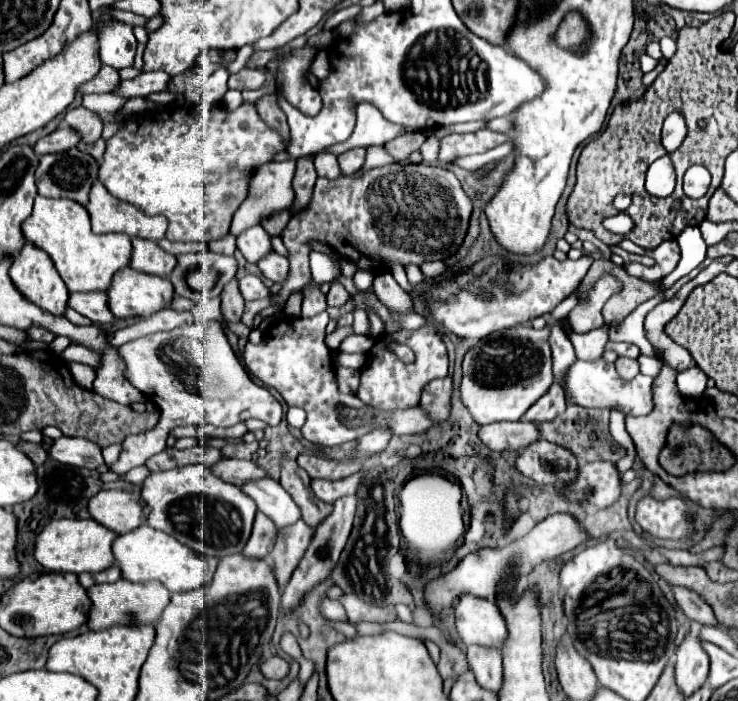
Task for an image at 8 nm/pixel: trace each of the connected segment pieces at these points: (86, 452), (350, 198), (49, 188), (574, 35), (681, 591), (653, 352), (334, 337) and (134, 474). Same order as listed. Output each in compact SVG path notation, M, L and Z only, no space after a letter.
M62 436L62 438L52 442L48 456L58 460L60 464L88 468L88 470L96 470L96 468L104 466L102 450L86 438L66 438L66 436Z
M388 164L382 168L368 170L364 176L340 176L336 180L318 177L312 192L312 200L306 210L300 214L292 214L290 222L286 224L282 232L284 246L290 254L290 272L286 280L280 284L280 292L272 296L272 306L284 308L290 292L302 290L310 282L310 266L308 266L308 254L310 254L310 240L322 240L328 244L338 256L344 256L352 260L358 268L372 268L374 272L386 270L386 260L400 262L400 264L422 264L428 260L444 260L452 252L458 250L460 242L466 236L468 220L472 212L472 202L464 194L458 178L444 168L438 166L424 166L424 164Z
M70 148L60 154L46 154L40 158L40 166L36 172L38 194L46 196L46 198L68 198L68 200L74 200L74 202L86 206L88 192L90 192L94 180L98 180L98 168L100 168L100 162L94 156L90 156L88 152L82 152L78 148Z
M570 12L566 16L566 20L560 24L560 28L556 32L556 40L560 46L574 50L584 44L584 40L588 38L586 32L588 32L586 22L578 16L578 12Z
M670 586L672 594L676 598L678 608L692 620L700 622L700 624L716 624L716 616L712 612L712 608L706 604L706 600L702 600L702 596L698 596L696 592L682 588L682 586Z
M662 292L650 300L646 300L644 304L640 304L632 314L628 314L618 326L610 328L610 342L631 342L639 347L641 354L661 359L661 355L650 342L647 340L644 332L644 318L646 314L658 304L662 302L664 296Z
M352 326L336 328L332 334L328 334L328 336L326 336L326 344L328 344L328 348L330 348L330 350L338 350L338 348L340 348L340 344L342 344L342 340L344 340L346 336L350 336L350 334L354 334Z
M138 466L138 468L132 468L130 472L126 472L122 480L128 480L128 482L134 482L134 484L142 484L146 476L150 476L150 470L148 470L146 466Z

